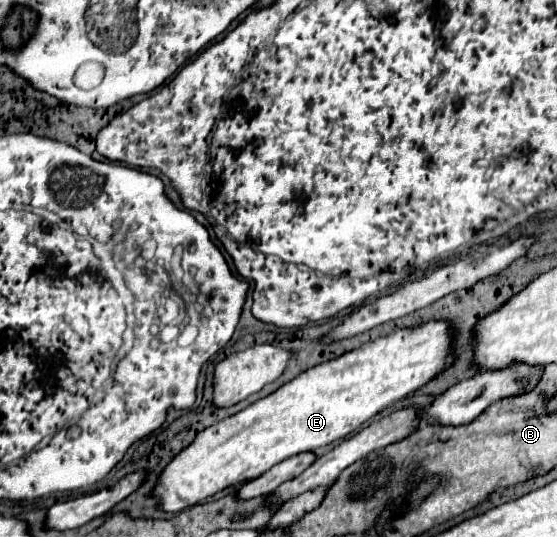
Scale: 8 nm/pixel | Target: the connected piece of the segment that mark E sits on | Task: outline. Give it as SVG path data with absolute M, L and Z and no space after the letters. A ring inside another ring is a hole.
M429 321L429 325L419 325L417 329L397 329L391 335L379 337L375 341L367 341L361 347L347 351L337 359L319 363L299 373L295 379L281 385L275 393L203 429L193 439L193 443L187 445L181 453L177 453L171 459L171 463L159 473L157 483L151 491L151 497L159 503L163 511L179 513L227 487L237 487L243 481L257 479L261 473L285 461L287 457L293 457L303 451L315 451L337 439L347 437L351 431L361 427L365 421L373 419L383 409L391 407L395 401L423 387L437 373L441 373L449 363L453 363L449 333L445 333L445 325L437 325L437 321Z

